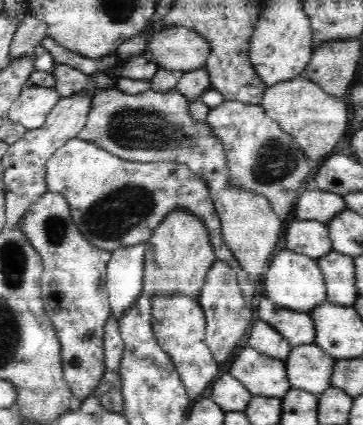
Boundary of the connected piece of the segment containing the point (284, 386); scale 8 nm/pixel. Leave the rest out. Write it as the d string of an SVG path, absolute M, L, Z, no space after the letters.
M249 346L232 361L228 373L254 396L282 398L292 388L284 360L269 357Z

